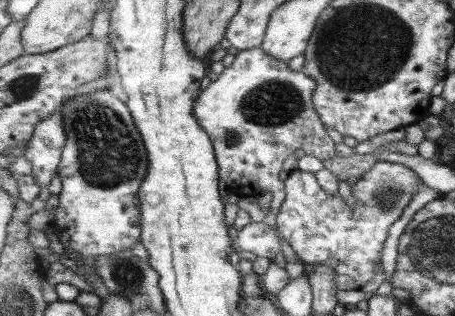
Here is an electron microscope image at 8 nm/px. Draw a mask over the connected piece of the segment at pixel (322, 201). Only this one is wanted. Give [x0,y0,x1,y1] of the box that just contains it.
[276,163,422,289]

